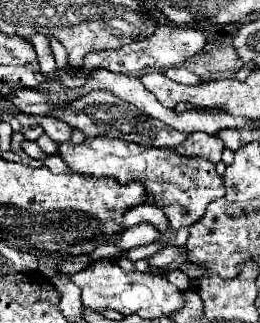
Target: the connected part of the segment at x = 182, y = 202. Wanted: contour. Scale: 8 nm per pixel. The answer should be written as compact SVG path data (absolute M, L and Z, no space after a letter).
M85 139L81 145L59 143L59 155L67 161L73 173L95 175L95 177L115 177L119 183L141 181L147 193L157 201L157 205L167 213L169 223L179 227L189 227L205 213L205 207L225 195L223 179L217 175L215 165L201 157L185 157L169 149L143 147L137 143L127 143L121 139Z

